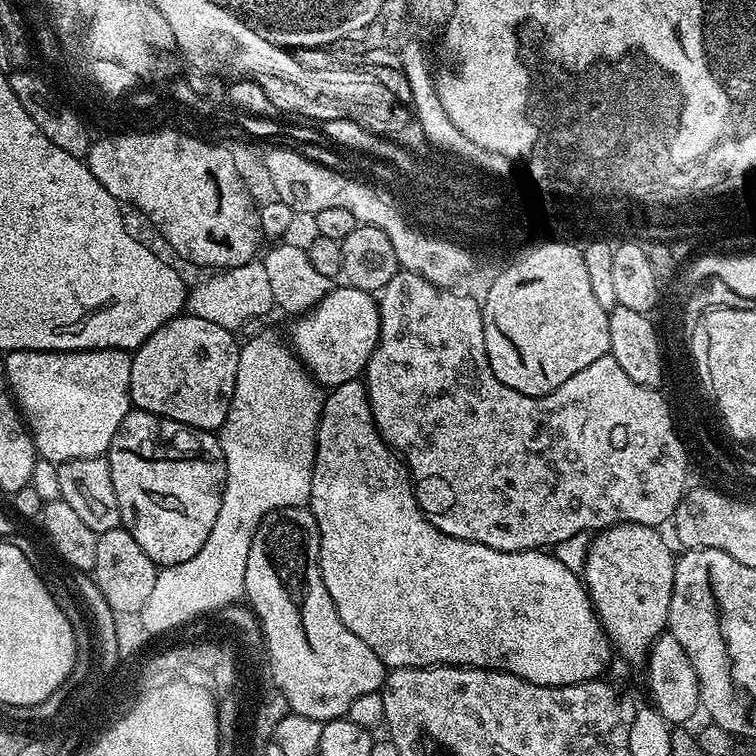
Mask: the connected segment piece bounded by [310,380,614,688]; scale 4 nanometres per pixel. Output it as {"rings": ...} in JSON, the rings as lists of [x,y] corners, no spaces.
{"rings":[[[351,380],[350,382],[342,382],[337,388],[331,389],[325,395],[324,405],[322,406],[322,414],[320,415],[320,425],[318,426],[318,434],[316,435],[316,461],[314,462],[314,478],[310,482],[310,507],[314,518],[318,522],[318,530],[320,531],[320,573],[322,574],[322,582],[326,586],[326,590],[330,594],[330,598],[334,602],[334,606],[338,610],[338,618],[342,618],[342,622],[346,622],[346,626],[350,630],[354,630],[354,634],[358,634],[358,638],[362,638],[362,642],[366,642],[366,646],[370,646],[370,650],[374,650],[374,654],[378,654],[378,658],[389,669],[394,668],[431,668],[434,664],[459,664],[465,668],[497,668],[500,672],[509,672],[518,678],[522,678],[526,682],[534,682],[538,686],[570,686],[571,684],[581,684],[587,680],[594,680],[603,677],[605,674],[604,667],[608,664],[608,659],[614,656],[614,649],[609,643],[608,636],[603,630],[603,626],[599,617],[593,608],[592,600],[588,596],[588,591],[582,583],[581,577],[576,576],[559,560],[556,556],[551,556],[548,550],[533,550],[531,552],[503,552],[502,550],[494,550],[490,546],[482,546],[473,540],[463,540],[462,538],[454,538],[442,534],[442,530],[438,530],[428,521],[428,517],[424,515],[424,511],[420,509],[420,503],[416,501],[416,490],[412,486],[412,478],[408,475],[408,469],[405,468],[403,459],[397,453],[388,447],[388,443],[380,436],[380,432],[376,429],[376,423],[372,417],[372,411],[368,405],[368,389],[364,387],[360,380]]]}

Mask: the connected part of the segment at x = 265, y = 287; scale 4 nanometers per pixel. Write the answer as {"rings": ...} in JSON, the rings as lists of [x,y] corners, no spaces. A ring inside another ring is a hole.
{"rings":[[[253,262],[226,268],[217,271],[206,280],[199,281],[189,291],[186,308],[191,315],[206,318],[206,322],[214,322],[229,330],[240,330],[252,318],[269,315],[274,305],[270,294],[270,281],[263,263]]]}

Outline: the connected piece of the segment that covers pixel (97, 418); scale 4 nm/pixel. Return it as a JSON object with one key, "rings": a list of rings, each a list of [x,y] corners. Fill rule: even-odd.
{"rings":[[[91,348],[81,352],[31,352],[18,350],[7,353],[4,359],[6,387],[28,429],[39,459],[53,460],[53,465],[67,460],[104,456],[112,444],[118,426],[132,408],[130,398],[131,355],[122,348]]]}

